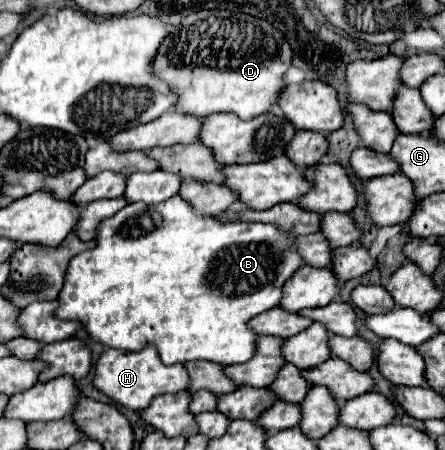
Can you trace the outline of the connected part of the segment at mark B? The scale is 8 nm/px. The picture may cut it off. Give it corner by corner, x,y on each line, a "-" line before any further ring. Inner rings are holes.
181,196
161,204
127,204
97,226
95,248
77,254
69,262
55,316
79,320
83,330
107,348
139,352
151,344
157,348
163,364
189,360
209,360
223,366
243,364
253,356
257,340
247,322
275,308
285,280
303,266
293,240
293,234
281,232
273,224
221,224
215,216
197,216

